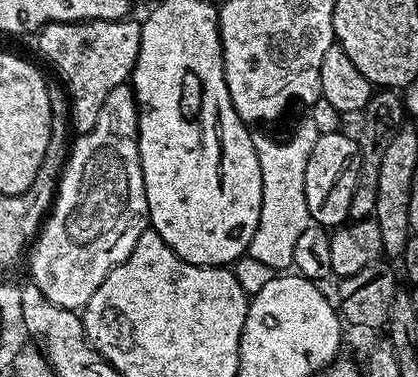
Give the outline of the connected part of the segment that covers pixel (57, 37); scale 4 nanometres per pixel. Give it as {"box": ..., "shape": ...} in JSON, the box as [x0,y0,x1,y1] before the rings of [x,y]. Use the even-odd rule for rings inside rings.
{"box":[36,22,141,135],"shape":[[[48,22],[36,35],[41,54],[61,73],[71,103],[71,126],[78,135],[91,132],[99,120],[99,108],[114,88],[130,81],[139,56],[141,22]]]}

